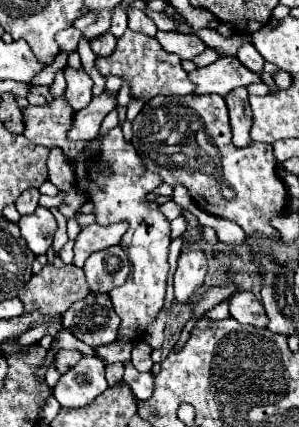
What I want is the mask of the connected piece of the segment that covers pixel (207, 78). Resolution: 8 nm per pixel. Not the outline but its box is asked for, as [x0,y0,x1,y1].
[190,57,262,97]

